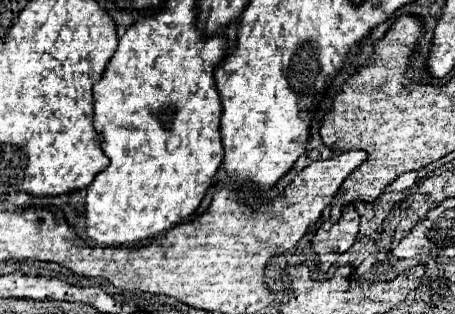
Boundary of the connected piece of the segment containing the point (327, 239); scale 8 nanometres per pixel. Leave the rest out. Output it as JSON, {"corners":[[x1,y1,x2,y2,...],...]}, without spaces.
{"corners":[[346,204,342,208,342,218,336,224,324,222,318,228,312,240,312,250,318,254,320,268,324,272,336,262,340,254,344,254,354,244,354,238,358,234,358,224,360,224,360,216,354,204]]}

